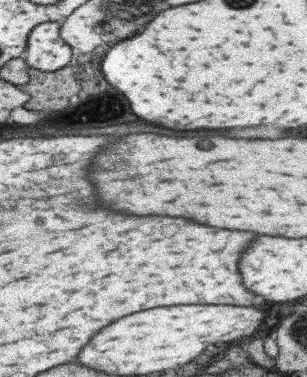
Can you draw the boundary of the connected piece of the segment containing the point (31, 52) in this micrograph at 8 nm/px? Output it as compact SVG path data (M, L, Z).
M46 21L31 29L21 53L27 68L50 72L69 63L71 47L60 38L59 26L59 22Z

